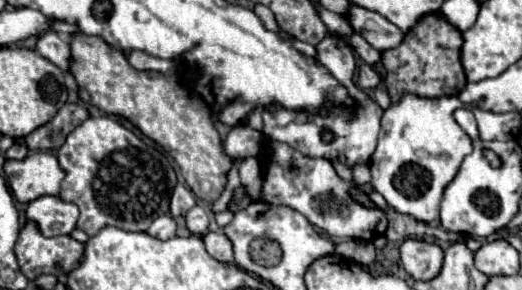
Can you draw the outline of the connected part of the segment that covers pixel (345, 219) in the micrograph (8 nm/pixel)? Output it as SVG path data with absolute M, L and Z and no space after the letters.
M269 141L269 155L265 159L263 173L263 201L271 205L289 205L305 215L315 227L323 229L329 235L345 239L363 239L373 241L383 235L387 229L387 219L383 211L369 211L363 205L357 205L347 189L351 185L339 179L333 165L327 159L311 159L291 149L285 143Z

